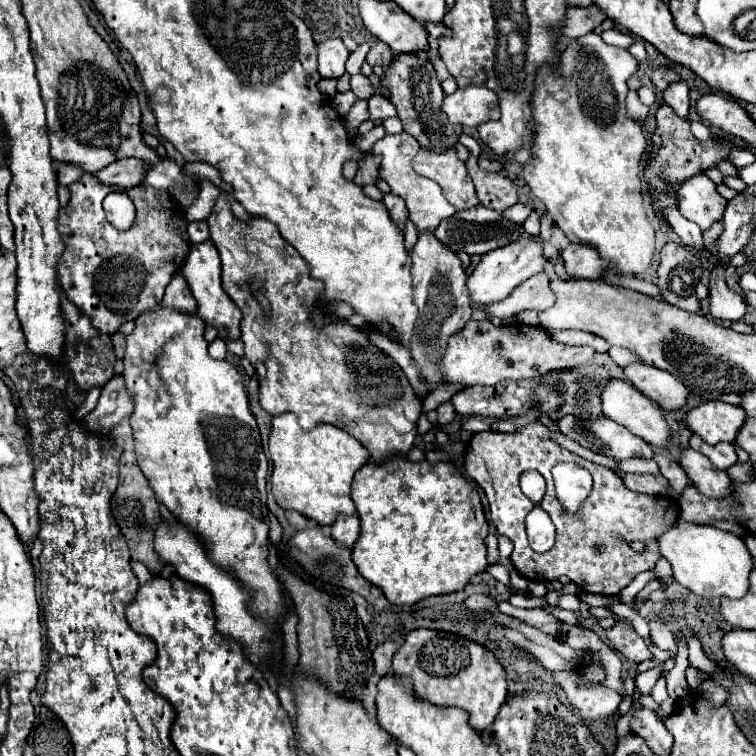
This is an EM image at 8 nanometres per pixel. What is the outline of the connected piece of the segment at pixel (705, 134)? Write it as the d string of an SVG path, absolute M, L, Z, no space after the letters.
M693 121L693 123L691 123L691 133L695 135L697 141L707 141L707 139L711 137L709 127L707 127L705 123L699 123L699 121Z

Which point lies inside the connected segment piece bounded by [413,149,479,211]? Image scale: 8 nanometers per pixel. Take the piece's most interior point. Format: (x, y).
(447, 169)

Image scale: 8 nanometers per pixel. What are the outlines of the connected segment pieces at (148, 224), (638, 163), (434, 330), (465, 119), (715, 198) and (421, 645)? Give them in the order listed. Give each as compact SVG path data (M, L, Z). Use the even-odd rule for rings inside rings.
M83 175L79 183L73 183L71 187L71 199L65 207L59 211L59 233L67 241L67 251L61 257L59 265L59 281L63 285L63 291L69 301L73 301L85 315L91 317L93 325L107 335L117 333L119 325L123 321L131 321L143 311L153 309L157 303L161 303L163 293L171 277L181 269L187 253L189 253L189 243L187 237L181 237L177 231L177 225L173 225L173 219L177 215L177 203L169 195L169 191L159 191L153 187L137 185L131 189L125 189L125 193L131 197L131 201L137 207L137 221L133 229L129 231L117 231L103 213L103 199L107 193L115 191L113 187L107 187L99 183L93 175Z
M597 33L579 37L575 43L567 45L557 71L541 67L535 79L535 93L531 97L533 117L537 123L535 147L531 149L533 159L523 167L523 177L533 195L545 203L545 209L567 239L571 243L595 247L599 257L607 261L609 269L619 275L639 275L647 271L655 255L655 229L643 207L641 181L647 139L641 125L625 113L627 79L637 73L637 67L637 59L627 49L607 45ZM579 63L583 63L581 71L577 69Z
M421 231L417 237L417 243L411 251L411 259L413 259L413 287L415 287L415 305L419 307L419 319L415 323L415 337L411 339L411 355L419 367L419 371L423 373L423 377L427 379L427 383L439 383L439 359L447 347L447 339L455 333L461 331L463 325L471 319L471 295L467 289L467 273L459 261L459 257L447 249L445 245L439 243L439 239L435 239L433 231Z
M469 85L465 89L457 89L453 95L447 95L443 101L443 111L451 123L477 127L499 117L497 93L487 87Z
M703 173L685 179L673 193L677 199L677 209L689 221L695 221L703 231L723 217L727 199L717 193L715 183Z
M415 629L393 655L393 675L413 681L415 697L439 707L461 707L469 713L469 725L483 733L495 721L507 697L505 671L491 651L453 633Z

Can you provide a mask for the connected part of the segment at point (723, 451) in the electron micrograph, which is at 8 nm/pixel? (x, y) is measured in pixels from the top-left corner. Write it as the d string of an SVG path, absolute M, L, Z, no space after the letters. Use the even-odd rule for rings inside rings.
M691 435L689 445L695 451L701 451L703 455L709 457L709 461L717 467L717 469L727 469L731 465L737 463L737 453L735 453L735 445L733 443L717 443L717 445L707 445L703 439L699 439L699 435Z

